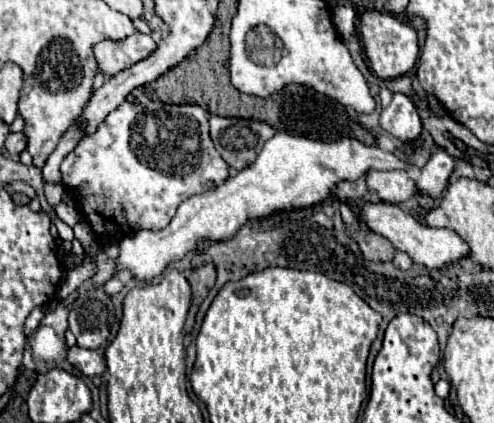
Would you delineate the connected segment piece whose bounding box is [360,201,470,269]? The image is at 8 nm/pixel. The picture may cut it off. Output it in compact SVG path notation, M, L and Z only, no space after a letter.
M384 201L364 203L360 215L362 215L362 219L364 219L364 223L368 225L370 231L374 231L376 235L386 237L398 251L408 253L414 263L426 265L428 269L440 269L440 267L444 267L448 263L462 261L462 259L466 259L466 255L470 251L468 245L454 231L426 227L424 223L420 223L412 215L404 213L398 205L392 205L392 203L384 203Z

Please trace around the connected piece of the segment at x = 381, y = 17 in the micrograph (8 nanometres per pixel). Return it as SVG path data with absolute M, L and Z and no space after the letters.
M364 11L358 23L358 33L366 47L364 51L368 55L370 67L378 77L394 79L408 73L410 67L414 67L414 61L418 59L418 39L416 39L416 31L408 23L400 21L390 13Z

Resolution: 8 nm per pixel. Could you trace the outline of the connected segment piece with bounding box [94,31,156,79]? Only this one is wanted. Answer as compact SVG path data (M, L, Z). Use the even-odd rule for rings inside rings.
M136 31L134 35L122 41L102 41L94 45L94 55L100 71L106 75L106 79L110 79L112 75L146 59L150 53L154 53L154 49L154 39L150 35Z

